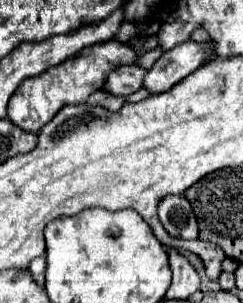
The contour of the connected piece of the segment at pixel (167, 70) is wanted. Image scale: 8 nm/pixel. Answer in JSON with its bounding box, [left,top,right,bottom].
[143,40,215,94]

